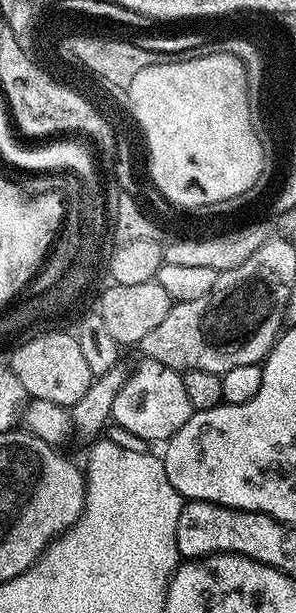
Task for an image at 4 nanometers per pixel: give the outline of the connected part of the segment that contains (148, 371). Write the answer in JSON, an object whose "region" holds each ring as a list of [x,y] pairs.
{"region":[[[139,359],[134,373],[121,381],[114,399],[113,419],[149,442],[165,441],[174,436],[192,414],[183,373],[174,371],[155,360]]]}

